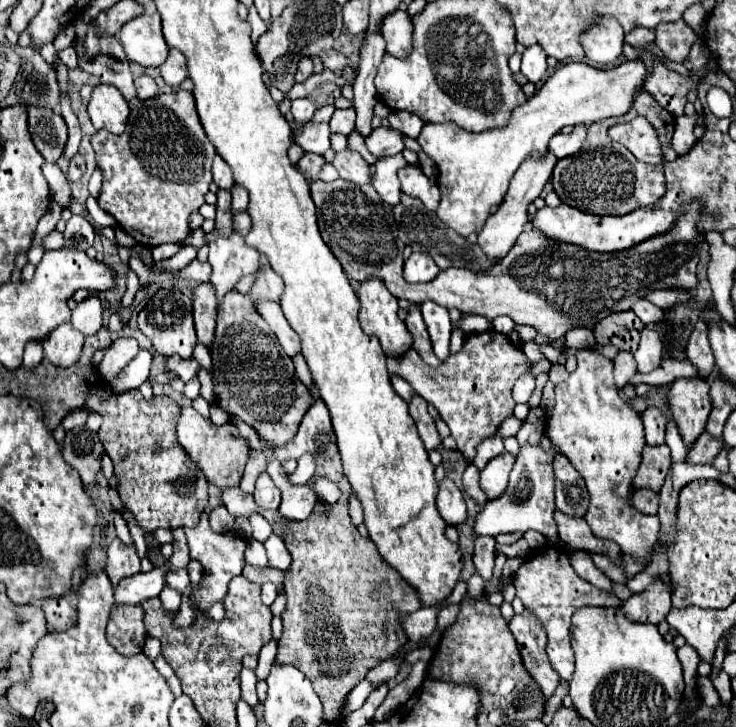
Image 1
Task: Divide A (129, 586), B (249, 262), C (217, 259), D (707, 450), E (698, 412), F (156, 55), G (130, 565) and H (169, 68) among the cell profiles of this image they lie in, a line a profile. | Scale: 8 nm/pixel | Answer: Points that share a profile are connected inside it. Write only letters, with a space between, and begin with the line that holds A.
A
B C
D
E
F
G
H

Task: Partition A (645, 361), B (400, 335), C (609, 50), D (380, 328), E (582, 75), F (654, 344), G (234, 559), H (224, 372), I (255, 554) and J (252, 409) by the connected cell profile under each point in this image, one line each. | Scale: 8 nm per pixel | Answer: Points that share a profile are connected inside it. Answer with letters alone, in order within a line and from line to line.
A F
B D
C
E
G
H J
I

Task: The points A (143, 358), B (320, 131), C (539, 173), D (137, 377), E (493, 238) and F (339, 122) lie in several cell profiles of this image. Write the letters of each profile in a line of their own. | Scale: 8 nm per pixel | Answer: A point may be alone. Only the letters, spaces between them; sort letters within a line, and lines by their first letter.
A D
B
C E
F

